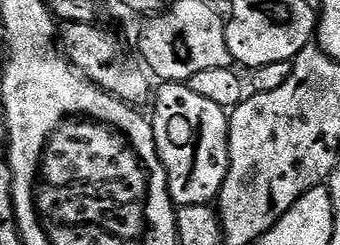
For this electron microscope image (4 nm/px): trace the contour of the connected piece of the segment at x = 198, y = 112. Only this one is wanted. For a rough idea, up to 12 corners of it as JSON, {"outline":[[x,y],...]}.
{"outline":[[164,82],[149,122],[176,208],[214,204],[225,108]]}

